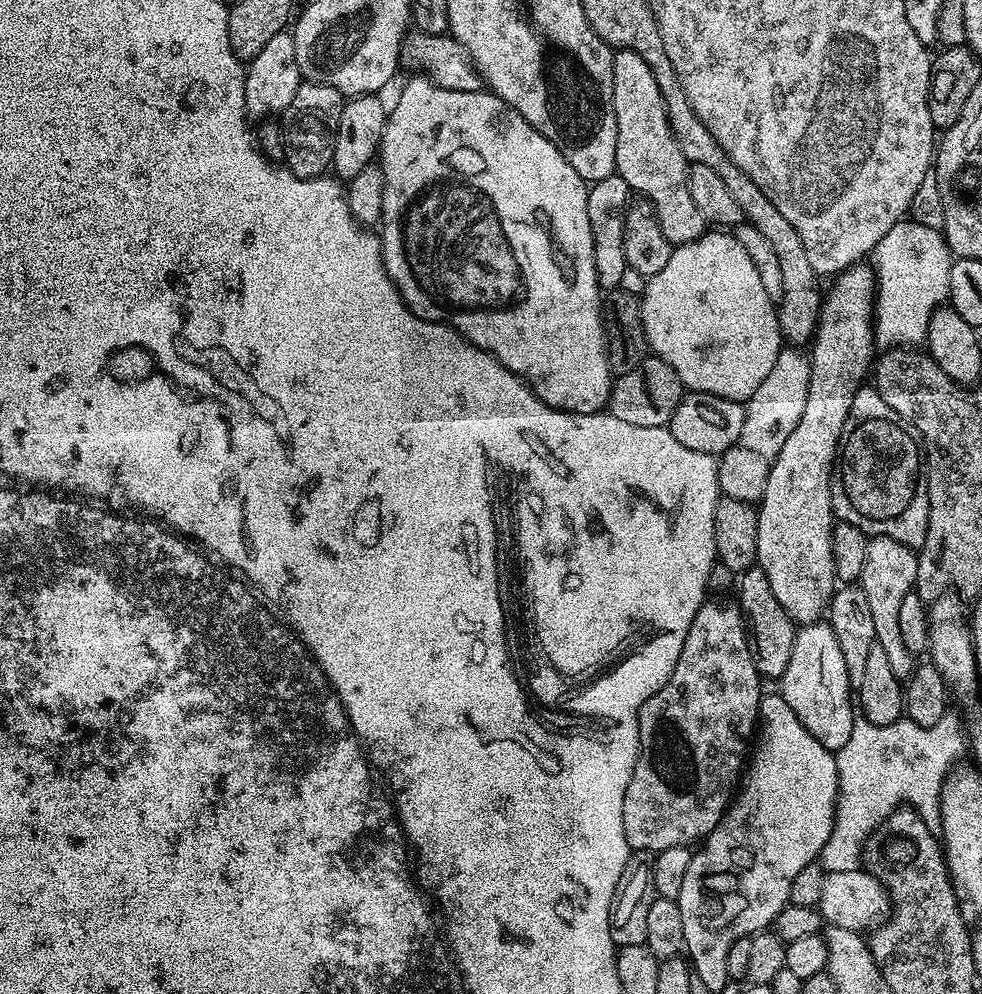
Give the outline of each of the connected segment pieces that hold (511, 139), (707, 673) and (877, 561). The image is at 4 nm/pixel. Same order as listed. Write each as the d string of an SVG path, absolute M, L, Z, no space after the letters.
M427 78L416 79L420 80L410 81L401 90L400 97L396 100L396 105L393 108L391 105L378 153L378 163L384 175L382 214L380 215L380 223L378 225L378 235L380 238L380 249L384 255L384 268L388 272L388 277L392 279L393 284L400 292L400 297L408 303L408 308L414 315L421 316L423 320L432 320L435 324L448 324L455 332L465 336L474 347L486 350L494 359L502 362L502 366L506 366L506 370L510 370L513 374L519 376L531 388L532 393L542 402L549 404L551 408L557 408L563 412L573 412L575 416L578 414L594 414L601 411L607 405L608 395L612 393L614 373L608 364L608 341L604 335L604 318L602 315L602 289L594 270L594 238L590 234L590 214L586 214L589 185L580 177L578 170L574 170L574 166L570 166L570 162L566 162L566 158L541 132L534 130L534 126L530 126L530 122L526 122L526 118L522 118L509 104L499 100L491 90L481 90L479 92L446 90Z
M705 599L694 614L674 674L640 711L640 753L622 802L622 826L632 852L655 854L670 846L686 848L708 837L728 811L750 756L750 741L760 718L762 677L750 654L739 603L712 599Z
M874 536L866 546L866 563L862 565L862 574L858 586L866 594L866 602L870 605L870 619L874 621L876 644L882 646L886 658L890 661L890 670L901 682L907 681L914 667L914 653L906 650L906 642L902 642L902 634L898 631L898 609L902 606L902 598L914 591L918 574L917 553L889 536Z

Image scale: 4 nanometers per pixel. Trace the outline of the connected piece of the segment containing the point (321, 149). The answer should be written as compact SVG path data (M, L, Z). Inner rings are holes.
M304 82L294 94L294 102L290 102L282 114L283 163L298 178L323 176L331 169L334 138L338 130L338 118L342 118L345 99L334 86Z

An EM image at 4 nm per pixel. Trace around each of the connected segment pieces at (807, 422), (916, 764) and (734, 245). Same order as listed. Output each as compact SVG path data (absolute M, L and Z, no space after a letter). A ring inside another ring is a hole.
M867 263L851 264L845 272L835 277L832 289L827 289L826 299L820 305L820 321L810 341L808 361L808 393L802 418L782 445L781 452L771 461L769 481L758 503L758 554L756 563L770 578L770 590L778 598L782 610L797 625L817 623L827 613L832 593L838 587L832 558L832 470L840 450L842 430L854 402L854 394L865 387L874 364L874 317L876 315L876 273Z
M955 714L943 716L934 726L923 728L918 722L901 718L886 726L860 718L853 723L846 746L835 749L836 769L838 770L838 794L834 826L826 844L822 846L818 863L825 873L838 870L854 870L862 864L864 843L868 836L895 808L907 806L915 808L917 814L933 830L940 828L940 795L948 773L957 767L960 755L966 752L966 732L960 729L960 720Z
M708 230L696 240L673 247L670 262L666 262L666 266L662 266L662 270L658 270L658 274L647 277L644 295L640 297L642 326L646 330L649 349L661 360L674 366L674 374L678 374L678 378L688 392L705 392L722 398L747 402L758 386L762 386L762 382L766 382L766 374L770 374L770 370L774 370L774 362L778 362L778 354L782 347L782 337L780 323L776 317L777 305L770 298L770 294L766 294L766 286L762 286L762 278L759 277L758 270L755 269L754 262L750 259L750 254L746 254L746 246L742 246L742 242L738 242L735 235L728 233L727 236L724 232L727 231Z

